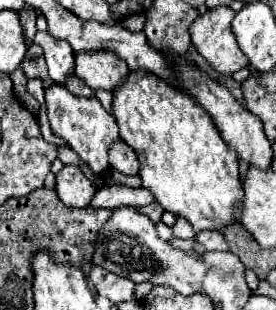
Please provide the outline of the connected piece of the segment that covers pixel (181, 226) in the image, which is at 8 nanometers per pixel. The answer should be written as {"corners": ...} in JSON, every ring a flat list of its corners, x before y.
{"corners":[[177,219,177,223,173,225,173,235,179,237,179,239,191,239,191,237,195,237,195,231,193,231,189,221]]}

